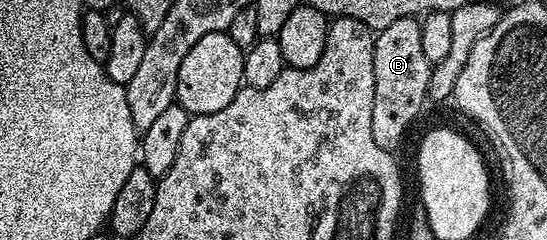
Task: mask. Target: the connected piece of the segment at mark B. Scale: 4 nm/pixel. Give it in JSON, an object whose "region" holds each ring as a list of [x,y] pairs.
{"region":[[[399,17],[390,23],[390,27],[379,30],[375,34],[374,43],[374,115],[370,119],[370,128],[374,131],[374,143],[378,147],[389,151],[396,148],[404,141],[408,128],[416,121],[424,101],[429,100],[428,84],[432,74],[433,62],[426,59],[422,51],[422,35],[420,34],[420,21],[416,17]]]}

